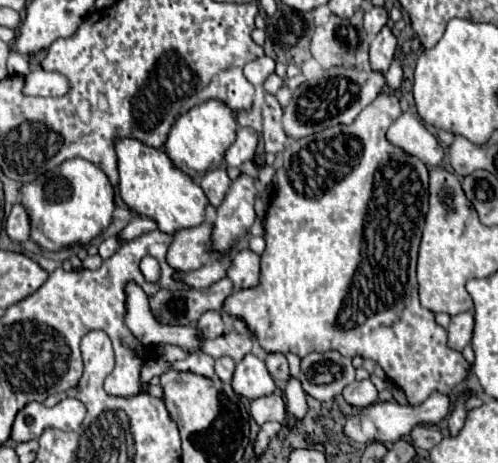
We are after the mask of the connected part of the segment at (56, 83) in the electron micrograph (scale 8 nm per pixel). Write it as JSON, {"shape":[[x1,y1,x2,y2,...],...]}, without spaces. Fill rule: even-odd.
{"shape":[[35,69,27,73,23,95,31,97,53,97,53,95,65,95,69,91,69,81,61,73,51,73,43,69]]}

